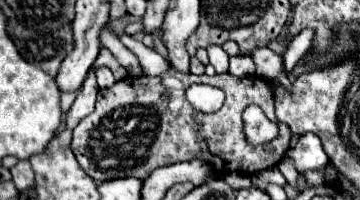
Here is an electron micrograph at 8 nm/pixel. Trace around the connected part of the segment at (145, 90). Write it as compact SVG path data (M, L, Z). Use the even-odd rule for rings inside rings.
M169 68L161 76L139 76L125 78L113 84L113 88L99 90L95 110L85 116L73 130L71 150L79 166L95 180L113 180L113 178L139 178L145 180L155 168L185 162L185 160L205 160L217 172L241 172L255 174L259 170L273 168L289 150L291 130L281 124L275 116L273 94L269 92L269 82L259 76L237 78L233 74L215 74L215 76L195 76L191 72L177 72ZM193 82L203 82L217 86L225 92L223 108L213 114L195 112L187 100L185 90ZM257 104L269 120L279 126L279 136L265 146L249 146L245 142L243 126L237 122L237 106Z

